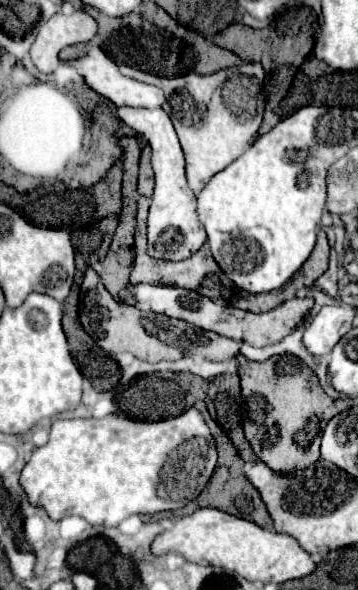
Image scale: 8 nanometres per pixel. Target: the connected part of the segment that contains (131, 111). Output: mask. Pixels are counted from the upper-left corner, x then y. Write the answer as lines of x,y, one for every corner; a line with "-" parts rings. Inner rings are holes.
121,106
117,110
117,116
135,132
143,134
153,148
151,164
155,170
155,192
151,196
149,224
147,224
149,254
153,258
165,258
165,260
185,260
193,256
207,242
207,232
197,216
197,196
187,184
185,156
169,114
163,108
149,110
149,108

